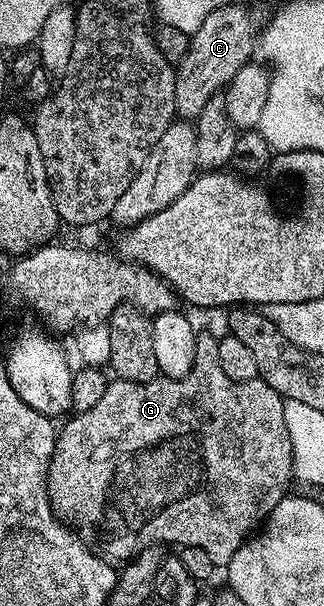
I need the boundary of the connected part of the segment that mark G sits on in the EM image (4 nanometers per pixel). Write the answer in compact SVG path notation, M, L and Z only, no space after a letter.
M204 330L198 331L195 360L186 376L180 376L176 380L170 376L158 375L157 379L142 384L110 379L106 383L103 398L99 398L99 402L95 402L91 410L70 415L64 421L66 424L60 425L57 445L53 451L53 458L49 461L47 481L49 503L53 505L58 517L72 525L81 539L94 549L101 559L126 562L139 555L145 548L154 547L160 542L162 545L177 544L176 546L181 548L207 550L207 555L211 557L214 566L227 566L235 550L239 550L239 546L249 539L254 529L269 517L271 510L275 510L275 506L279 506L281 499L290 491L289 480L294 479L293 451L285 426L285 400L267 381L260 378L247 382L235 382L227 378L227 374L223 374L223 370L219 367L217 341L216 335L212 336Z

